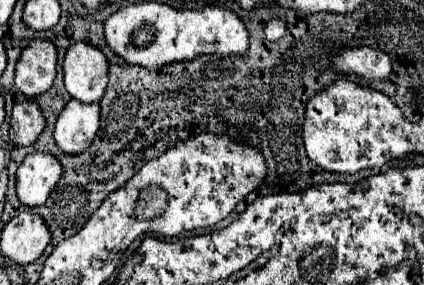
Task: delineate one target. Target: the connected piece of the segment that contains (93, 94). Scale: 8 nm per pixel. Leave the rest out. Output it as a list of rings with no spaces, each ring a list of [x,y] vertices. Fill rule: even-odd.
[[[76,42],[68,48],[64,64],[64,86],[80,102],[98,102],[108,84],[108,60],[88,42]]]

